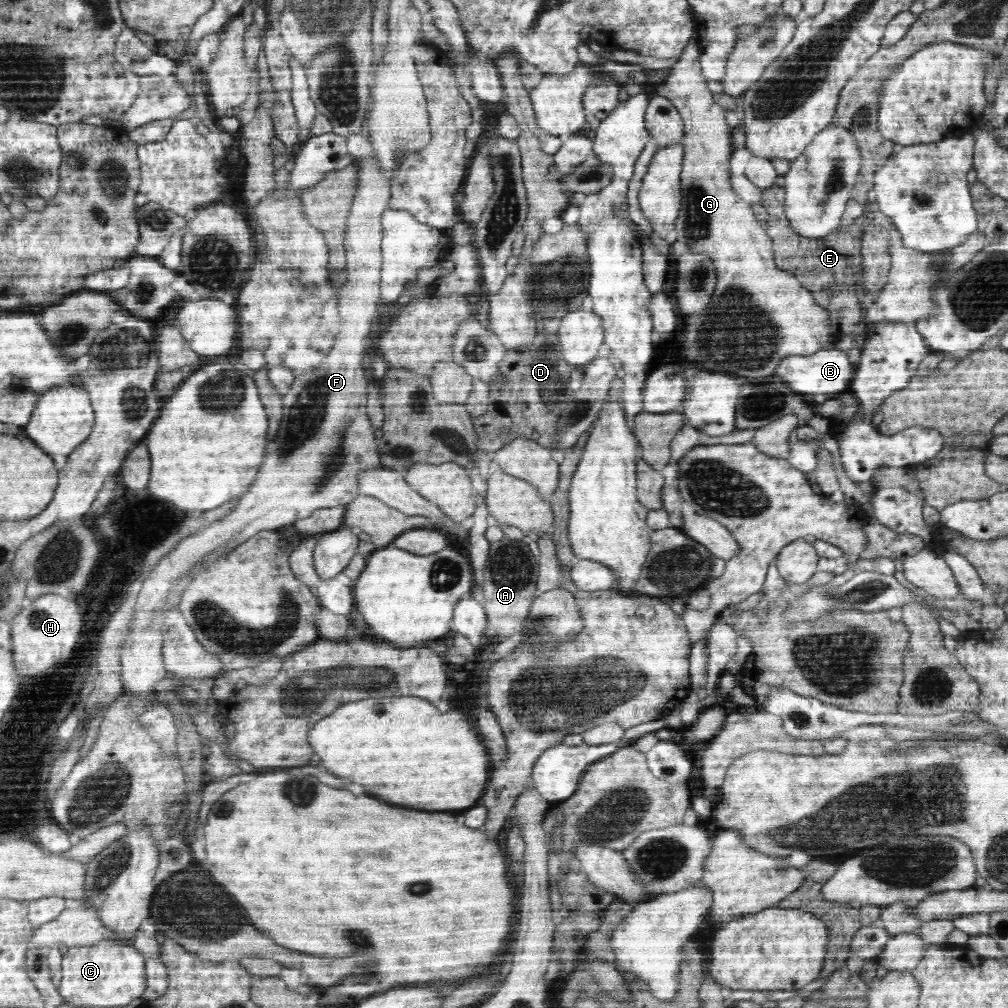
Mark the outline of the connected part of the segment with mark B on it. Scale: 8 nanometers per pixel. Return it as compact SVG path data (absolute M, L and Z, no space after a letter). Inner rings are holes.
M836 346L820 350L810 356L786 356L778 364L775 368L776 376L782 380L782 383L788 384L794 392L802 392L802 394L820 394L822 392L828 396L832 394L832 398L836 397L836 394L847 391L846 388L850 386L852 376L855 375L854 368L856 368L856 364L848 358L848 352L838 350Z

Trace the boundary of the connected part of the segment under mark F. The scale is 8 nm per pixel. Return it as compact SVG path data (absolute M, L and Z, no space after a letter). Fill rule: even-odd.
M346 286L340 290L338 308L342 324L334 348L320 368L298 376L284 396L282 426L277 430L276 438L266 446L266 462L262 464L256 482L240 496L238 506L228 516L180 539L146 574L135 600L129 633L122 645L122 695L146 698L155 692L154 684L158 680L168 677L162 664L162 634L166 631L162 614L179 607L186 586L195 577L194 568L200 566L210 552L223 548L229 553L262 531L294 525L318 509L350 504L360 494L358 476L364 470L382 468L374 428L366 414L369 383L362 366L366 340L378 316L378 298L380 296L366 294L350 296ZM352 304L364 308L350 308Z

